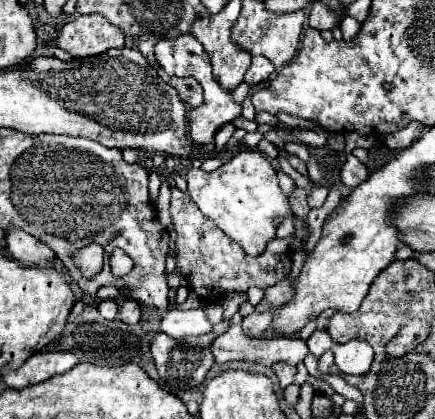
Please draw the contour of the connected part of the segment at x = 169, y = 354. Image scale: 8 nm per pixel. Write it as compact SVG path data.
M220 321L218 325L214 325L212 333L200 335L200 337L184 337L184 339L172 339L166 333L154 335L152 345L150 345L150 353L154 357L158 375L170 393L182 393L182 391L196 389L206 379L206 373L214 365L214 357L210 353L210 343L212 343L210 339L224 333L228 327L230 327L230 321Z

